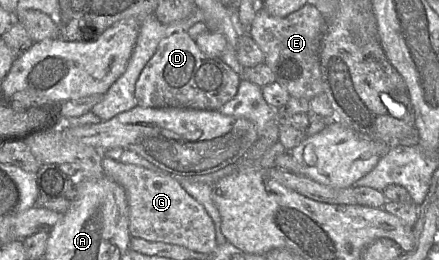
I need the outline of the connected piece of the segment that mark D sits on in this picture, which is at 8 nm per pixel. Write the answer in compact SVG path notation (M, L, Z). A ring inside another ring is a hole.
M176 32L160 42L155 54L143 68L136 82L135 98L141 107L218 110L235 97L241 80L241 77L222 58L210 58L203 53L188 32Z

